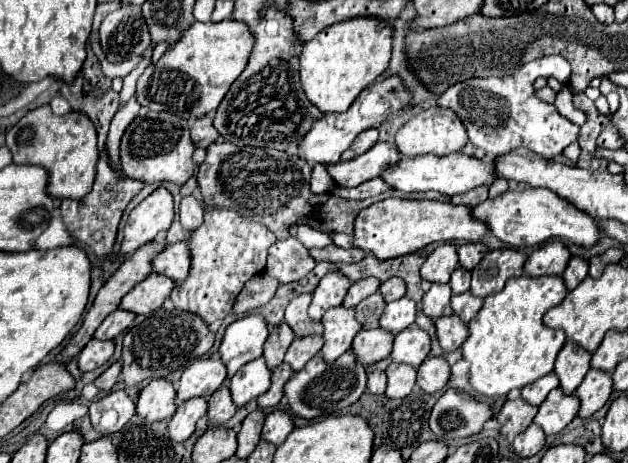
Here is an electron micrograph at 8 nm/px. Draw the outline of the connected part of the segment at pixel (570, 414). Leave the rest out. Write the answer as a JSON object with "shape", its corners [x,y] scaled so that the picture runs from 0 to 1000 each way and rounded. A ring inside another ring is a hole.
{"shape":[[[881,840],[858,875],[849,914],[855,914],[868,940],[887,940],[912,909],[919,888],[922,862],[916,853],[896,853],[893,840]]]}

